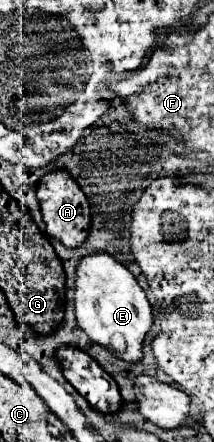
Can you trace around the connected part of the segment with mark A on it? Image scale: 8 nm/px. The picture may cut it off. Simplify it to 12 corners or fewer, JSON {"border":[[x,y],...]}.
{"border":[[65,170],[37,186],[47,236],[87,240],[89,202]]}

